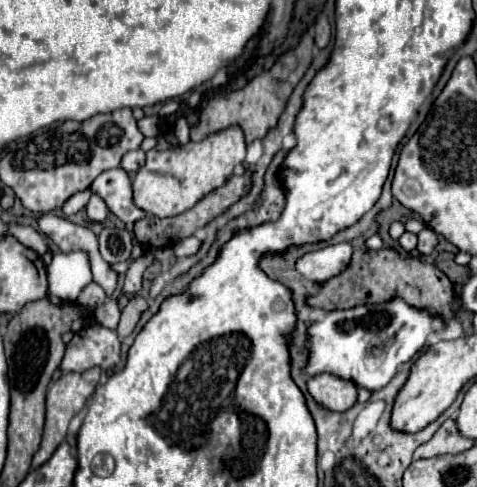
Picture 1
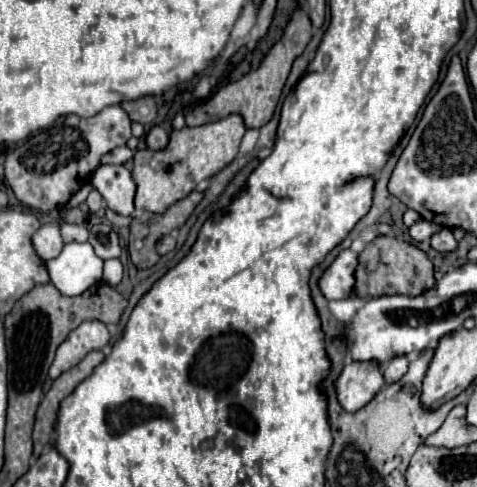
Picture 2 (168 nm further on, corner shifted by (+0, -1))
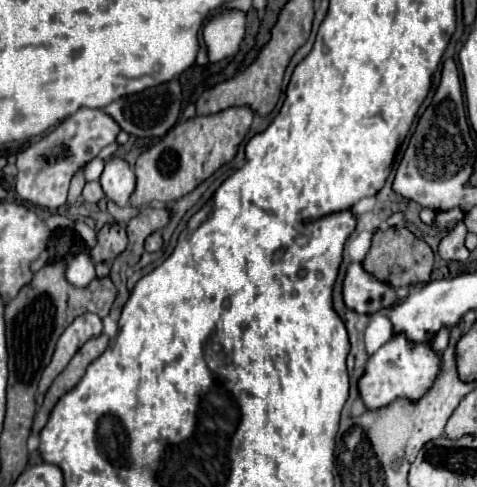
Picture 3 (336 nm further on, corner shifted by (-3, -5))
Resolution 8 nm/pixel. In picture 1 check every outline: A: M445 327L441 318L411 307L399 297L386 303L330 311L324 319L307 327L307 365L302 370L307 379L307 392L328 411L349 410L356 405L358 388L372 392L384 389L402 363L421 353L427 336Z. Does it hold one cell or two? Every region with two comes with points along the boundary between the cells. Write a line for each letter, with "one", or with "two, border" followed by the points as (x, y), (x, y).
A: two, border (307, 379), (322, 372), (328, 372), (348, 380), (358, 387)

